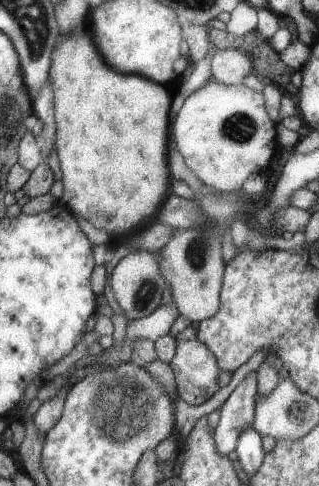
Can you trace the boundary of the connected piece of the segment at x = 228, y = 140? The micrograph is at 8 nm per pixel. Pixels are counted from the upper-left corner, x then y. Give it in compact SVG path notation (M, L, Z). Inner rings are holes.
M210 79L185 99L172 130L176 150L189 170L218 193L240 191L253 172L265 172L277 150L275 122L269 118L263 94L243 84L225 85Z

